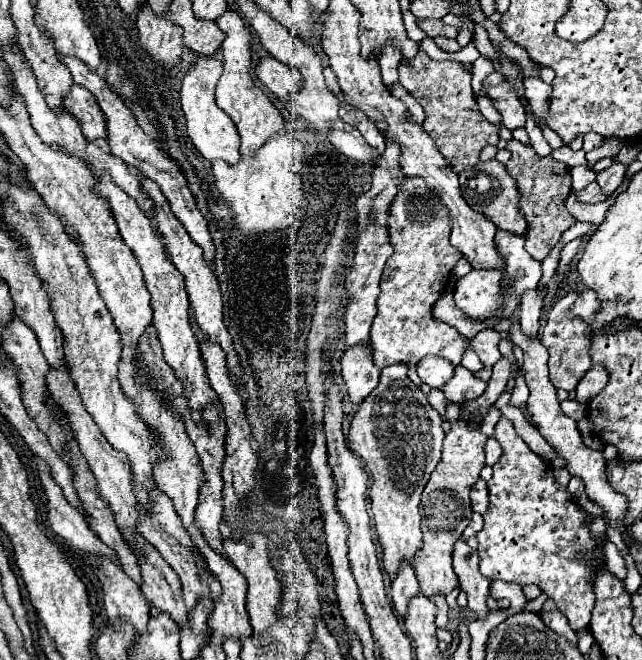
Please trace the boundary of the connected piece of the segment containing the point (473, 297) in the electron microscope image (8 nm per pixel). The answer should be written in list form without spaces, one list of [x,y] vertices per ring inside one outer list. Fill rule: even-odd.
[[[472,269],[456,281],[454,303],[472,319],[484,319],[496,309],[502,273],[498,269]]]

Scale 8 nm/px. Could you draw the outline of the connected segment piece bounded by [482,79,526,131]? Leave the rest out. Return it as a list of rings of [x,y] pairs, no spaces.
[[[508,79],[498,85],[482,85],[482,91],[494,99],[496,109],[502,115],[502,125],[506,125],[510,131],[516,127],[524,127],[524,105]]]

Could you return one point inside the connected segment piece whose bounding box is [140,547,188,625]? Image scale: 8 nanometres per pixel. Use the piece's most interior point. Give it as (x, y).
(161, 586)

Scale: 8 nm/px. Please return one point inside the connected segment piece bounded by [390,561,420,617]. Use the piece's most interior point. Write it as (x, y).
(404, 585)

